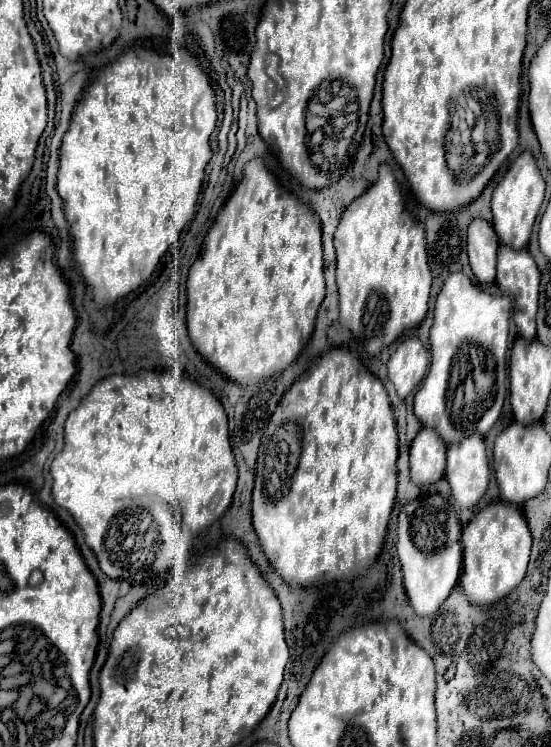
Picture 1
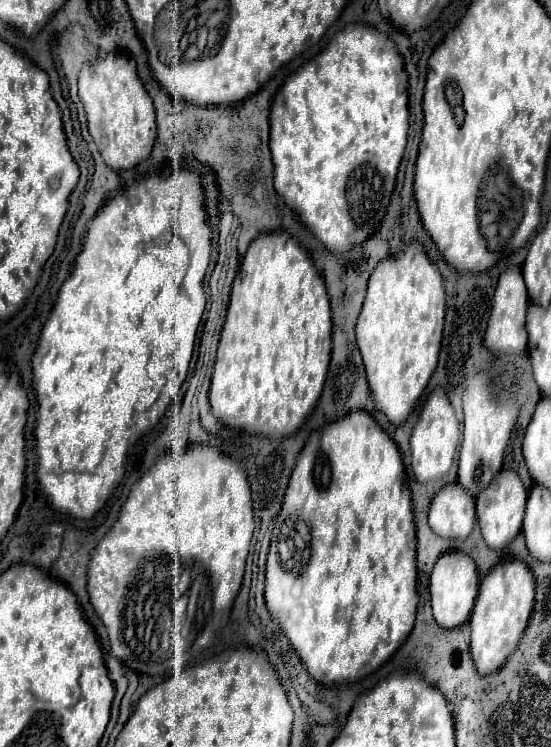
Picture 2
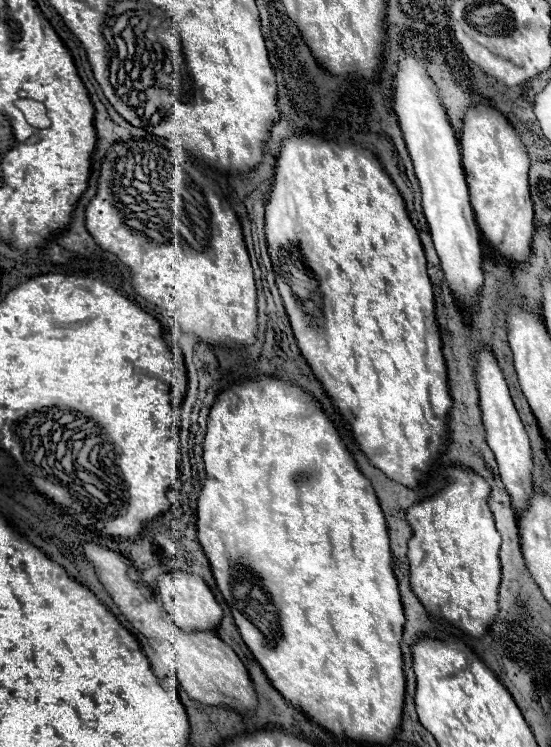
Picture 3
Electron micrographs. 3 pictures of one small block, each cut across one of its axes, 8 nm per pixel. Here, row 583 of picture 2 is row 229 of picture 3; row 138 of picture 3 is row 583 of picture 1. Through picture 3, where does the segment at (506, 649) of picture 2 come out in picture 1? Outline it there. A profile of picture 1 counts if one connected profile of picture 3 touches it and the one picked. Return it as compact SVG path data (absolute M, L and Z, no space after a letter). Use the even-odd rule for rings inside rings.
M502 500L488 504L480 510L462 532L464 548L464 570L462 570L462 590L466 598L476 606L490 606L506 598L526 576L532 536L522 512Z

